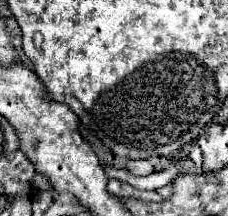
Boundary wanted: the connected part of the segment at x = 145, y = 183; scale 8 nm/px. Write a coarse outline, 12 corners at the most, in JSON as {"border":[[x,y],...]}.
{"border":[[100,162],[108,179],[118,179],[139,190],[157,190],[180,172],[177,163],[146,177]]}

